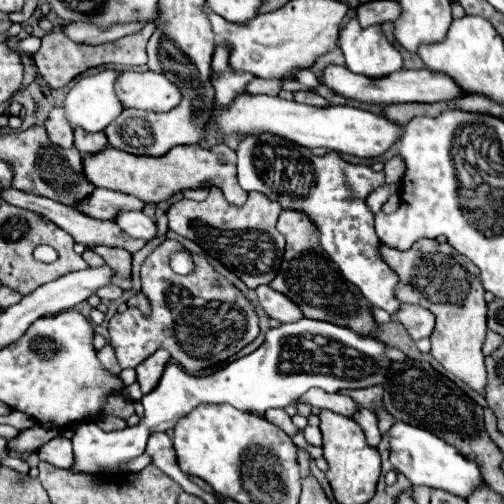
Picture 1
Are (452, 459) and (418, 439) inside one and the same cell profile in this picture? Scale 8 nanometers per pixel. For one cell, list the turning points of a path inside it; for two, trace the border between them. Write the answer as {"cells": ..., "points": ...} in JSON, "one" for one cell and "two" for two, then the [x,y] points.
{"cells":"one","points":[[435,450]]}

